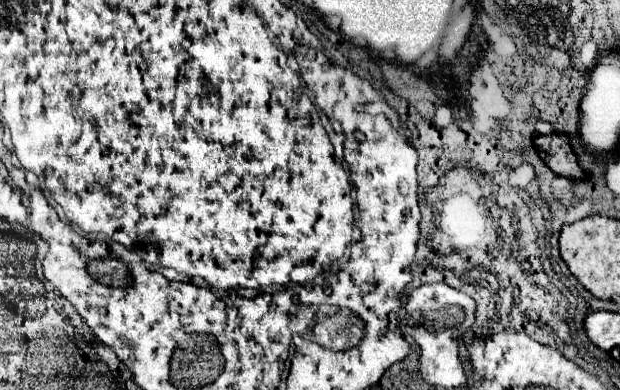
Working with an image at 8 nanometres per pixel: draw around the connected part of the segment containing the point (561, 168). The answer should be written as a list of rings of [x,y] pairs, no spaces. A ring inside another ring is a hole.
[[[562,133],[538,135],[534,137],[534,147],[540,159],[546,163],[546,167],[550,167],[556,175],[566,179],[576,179],[576,181],[586,177],[586,173],[576,163],[576,155],[566,135]]]

